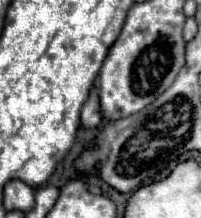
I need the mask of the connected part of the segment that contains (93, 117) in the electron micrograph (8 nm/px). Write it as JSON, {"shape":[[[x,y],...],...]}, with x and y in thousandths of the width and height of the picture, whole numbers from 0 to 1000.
{"shape":[[[468,385],[448,413],[438,459],[408,486],[408,523],[398,523],[408,578],[438,596],[468,596],[507,569],[507,514],[498,514],[498,440],[488,440],[488,394]]]}

